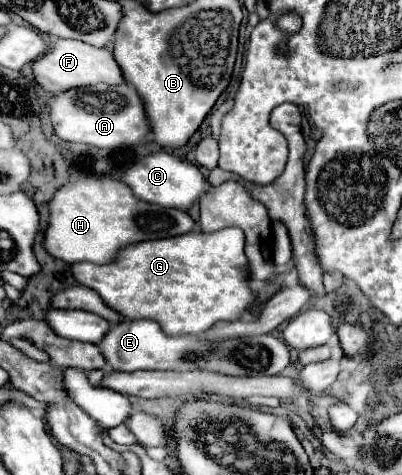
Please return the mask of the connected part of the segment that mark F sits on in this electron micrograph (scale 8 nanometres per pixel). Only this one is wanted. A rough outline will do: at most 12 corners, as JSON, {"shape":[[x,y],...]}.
{"shape":[[53,39],[31,63],[49,93],[123,83],[107,49]]}

